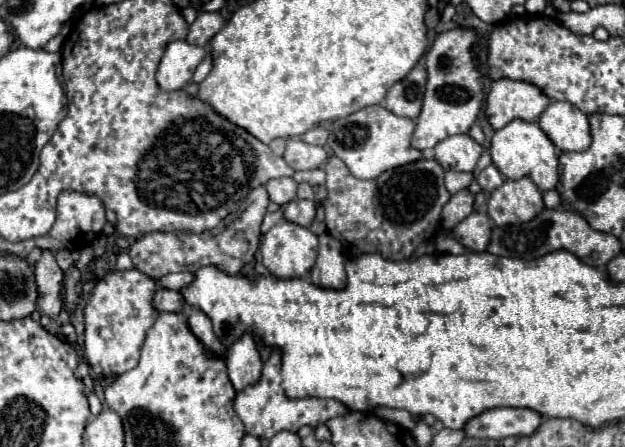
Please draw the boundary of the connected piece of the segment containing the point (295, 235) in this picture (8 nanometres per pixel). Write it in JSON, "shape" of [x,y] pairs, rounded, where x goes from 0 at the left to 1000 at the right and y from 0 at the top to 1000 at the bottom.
{"shape":[[[448,492],[419,532],[416,564],[419,564],[422,595],[429,600],[429,609],[435,617],[442,617],[442,622],[493,622],[496,604],[506,586],[506,573],[509,573],[509,532],[499,515],[493,515],[486,506],[477,506],[461,492]]]}

